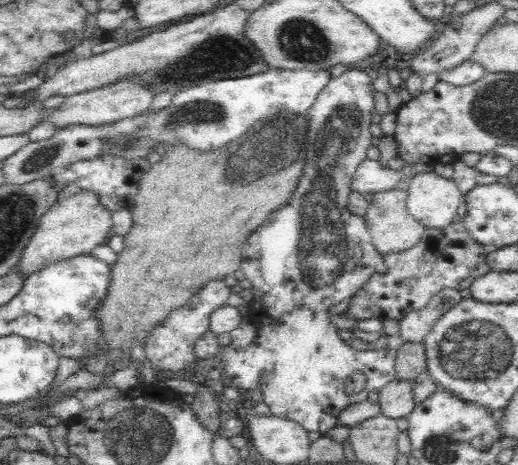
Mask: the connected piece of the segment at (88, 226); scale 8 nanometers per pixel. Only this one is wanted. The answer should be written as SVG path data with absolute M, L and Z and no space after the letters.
M83 190L73 196L59 196L57 202L40 218L16 267L29 275L55 261L89 254L96 246L108 242L113 235L112 211L106 208L100 203L96 192Z

